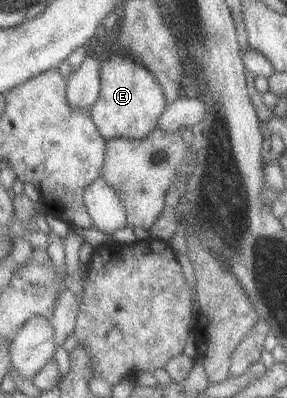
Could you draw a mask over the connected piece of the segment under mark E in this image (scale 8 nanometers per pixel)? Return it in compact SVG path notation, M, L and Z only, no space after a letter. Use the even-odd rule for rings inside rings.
M112 55L102 58L99 90L88 112L97 132L105 139L141 140L157 127L165 99L154 76L135 60Z

